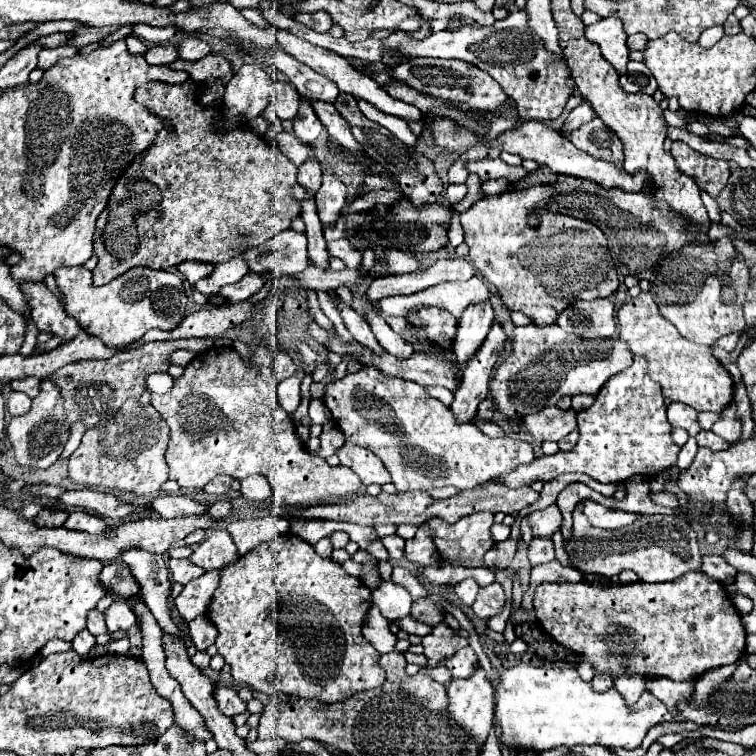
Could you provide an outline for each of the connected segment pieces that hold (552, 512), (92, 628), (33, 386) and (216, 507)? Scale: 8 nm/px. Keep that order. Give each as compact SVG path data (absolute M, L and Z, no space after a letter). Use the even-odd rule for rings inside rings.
M550 505L542 511L532 511L526 515L528 525L532 527L534 537L544 537L550 539L556 531L562 529L562 513L558 505Z
M92 609L92 611L88 613L88 625L86 625L86 629L88 629L94 637L98 637L98 635L108 635L108 627L106 627L106 623L104 623L104 615L102 615L98 609Z
M36 377L16 379L16 381L10 383L10 389L12 389L12 391L22 391L22 393L26 393L28 397L34 399L34 397L40 393L40 379L36 379Z
M218 501L208 509L208 515L212 517L212 521L216 521L216 519L220 521L220 519L228 517L228 511L230 511L230 503L228 501Z

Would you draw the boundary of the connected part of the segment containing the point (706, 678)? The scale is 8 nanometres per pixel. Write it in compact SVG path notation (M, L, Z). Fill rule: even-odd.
M739 661L704 673L696 681L696 689L694 689L694 699L692 701L704 701L704 697L708 697L708 693L712 693L712 689L716 689L716 685L722 685L722 681L728 681L728 677L732 677L732 673L734 673L738 663Z

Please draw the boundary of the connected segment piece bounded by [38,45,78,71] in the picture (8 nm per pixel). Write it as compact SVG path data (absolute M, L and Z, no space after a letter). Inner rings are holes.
M62 45L62 47L54 47L54 49L42 49L38 53L38 69L48 71L50 65L56 65L64 57L74 57L76 53L78 53L78 49L72 47L72 45Z

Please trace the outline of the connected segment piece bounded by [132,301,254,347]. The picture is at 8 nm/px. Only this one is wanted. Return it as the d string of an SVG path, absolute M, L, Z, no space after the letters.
M240 301L236 305L202 309L198 313L184 317L184 321L172 331L160 331L160 329L148 331L132 347L144 345L148 341L170 341L170 339L188 339L188 337L218 337L226 329L230 329L230 327L242 323L246 317L250 317L252 311L254 311L254 305L248 301Z

